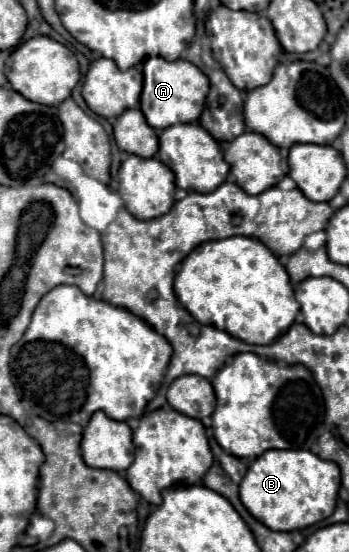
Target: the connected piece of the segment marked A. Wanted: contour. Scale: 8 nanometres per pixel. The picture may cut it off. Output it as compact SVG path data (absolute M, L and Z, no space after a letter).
M147 58L143 64L143 94L141 94L141 112L145 114L149 126L163 130L181 122L197 122L205 96L209 92L207 76L187 60L167 62L163 58Z

